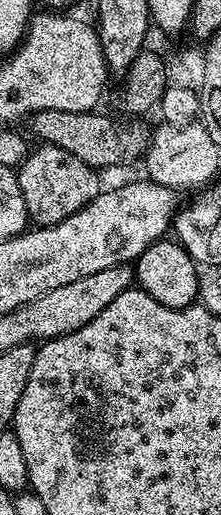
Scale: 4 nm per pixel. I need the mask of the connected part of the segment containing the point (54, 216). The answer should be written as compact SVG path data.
M41 144L30 149L24 162L16 167L19 192L23 192L23 204L27 208L30 219L37 226L56 226L67 216L71 216L79 208L83 208L103 189L101 178L94 167L83 164L79 156L71 156L71 152L63 152L63 148Z

